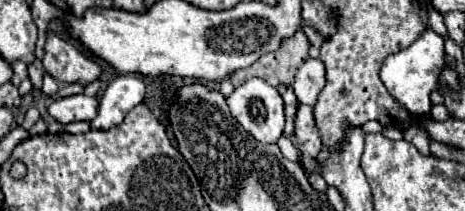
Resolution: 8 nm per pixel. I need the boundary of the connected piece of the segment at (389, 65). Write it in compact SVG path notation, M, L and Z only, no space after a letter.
M425 30L409 48L391 54L385 58L381 68L381 82L385 84L387 92L413 116L427 116L431 112L429 94L437 88L439 74L445 66L445 50L443 38L433 30Z

